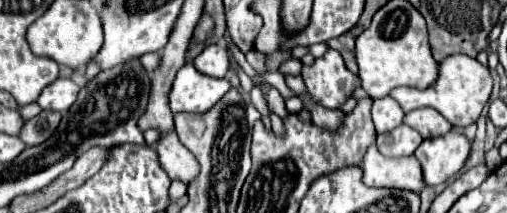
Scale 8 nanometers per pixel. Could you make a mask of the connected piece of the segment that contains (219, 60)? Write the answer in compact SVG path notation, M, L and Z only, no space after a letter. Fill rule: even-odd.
M215 43L215 45L207 45L195 59L193 65L209 75L209 77L225 77L227 69L229 69L229 55L227 55L227 47L225 43Z

